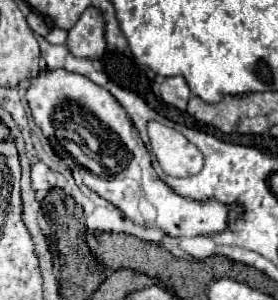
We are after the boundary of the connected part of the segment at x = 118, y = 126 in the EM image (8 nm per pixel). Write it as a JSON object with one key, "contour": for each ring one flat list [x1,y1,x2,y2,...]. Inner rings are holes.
{"contour":[[63,69,49,73,41,71,35,79,31,79,27,101,35,123,41,127,43,135,51,141,55,153,65,161,65,165,69,169,77,167,83,183,99,197,121,209,123,215,135,225,159,229,171,237,209,237,223,233,223,229,227,229,227,225,231,225,231,221,243,213,239,205,191,201,189,197,179,197,173,189,167,189,167,185,163,185,155,173,149,151,125,109,107,89,95,85,87,77],[73,145,77,145,79,151,71,149],[73,151,83,153,83,157,75,159]]}

